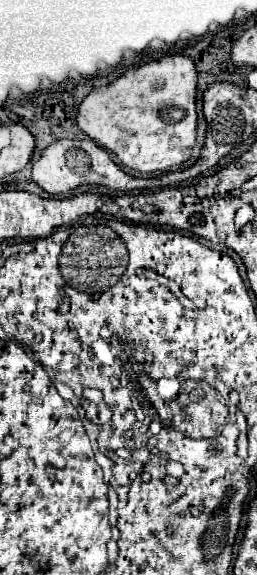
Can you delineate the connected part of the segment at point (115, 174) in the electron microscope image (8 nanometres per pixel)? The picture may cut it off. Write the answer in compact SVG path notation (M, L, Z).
M67 138L55 140L41 152L39 160L33 162L31 178L49 194L67 194L81 184L101 184L119 192L147 190L147 178L135 178L131 174L125 174L111 160L111 156L103 148L99 148L93 140L67 140Z

